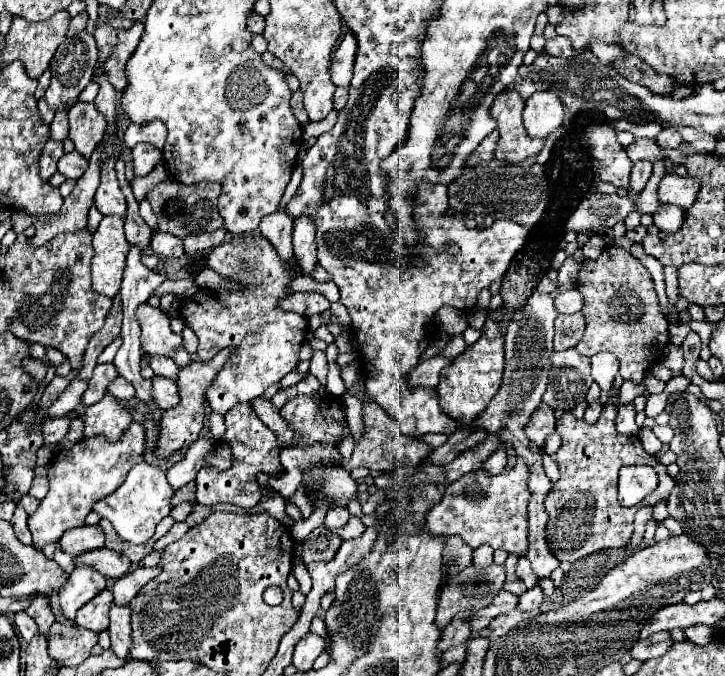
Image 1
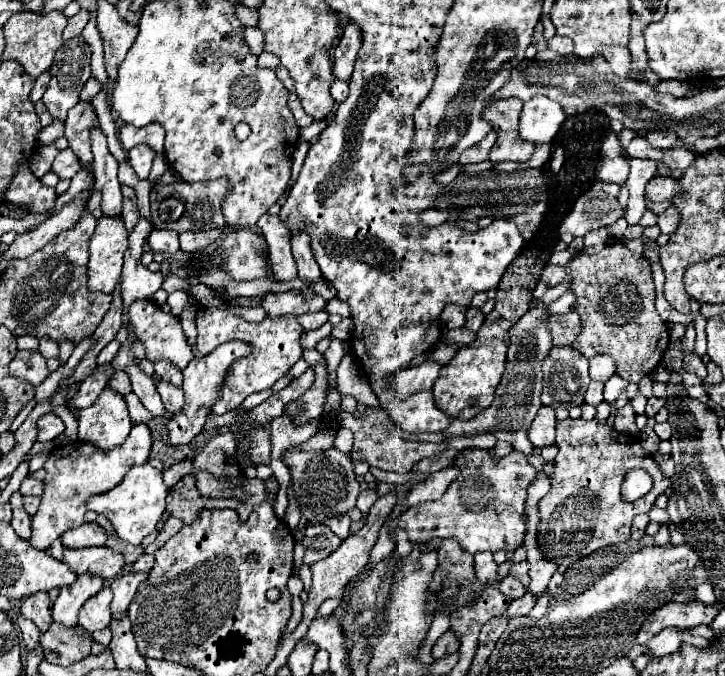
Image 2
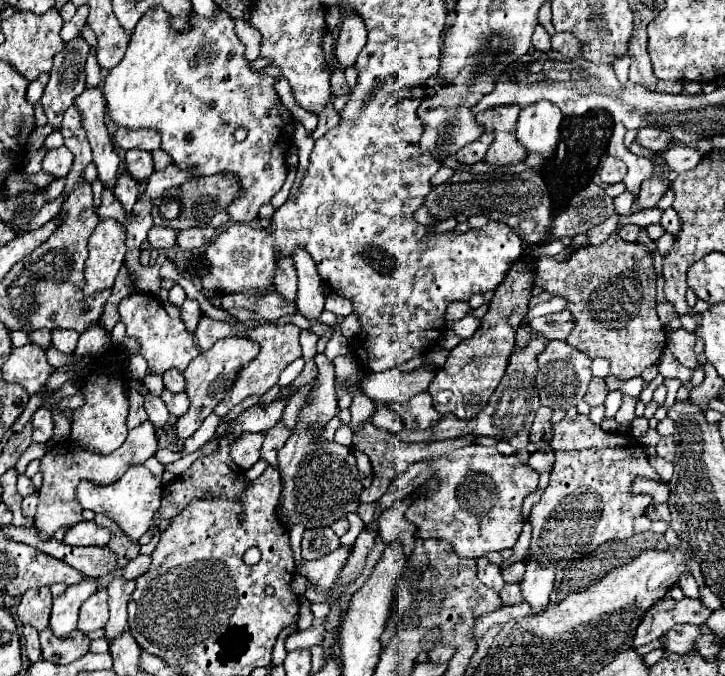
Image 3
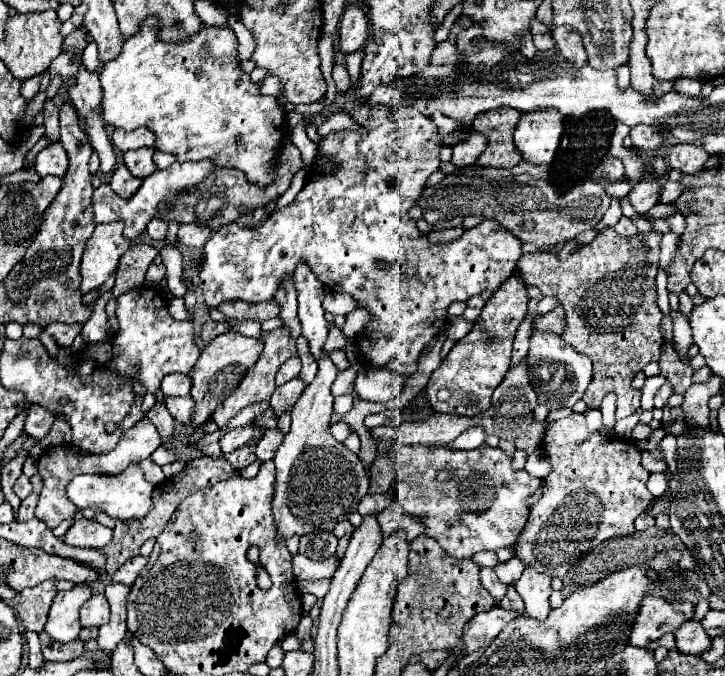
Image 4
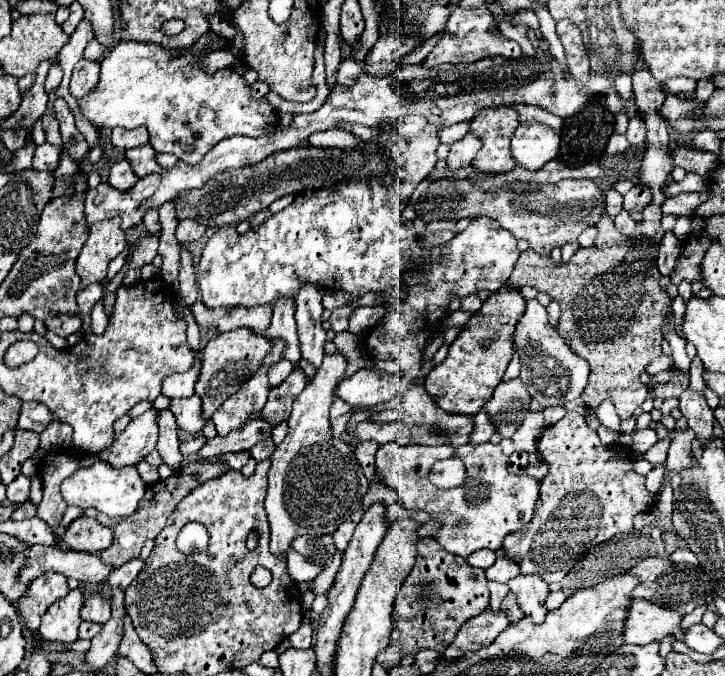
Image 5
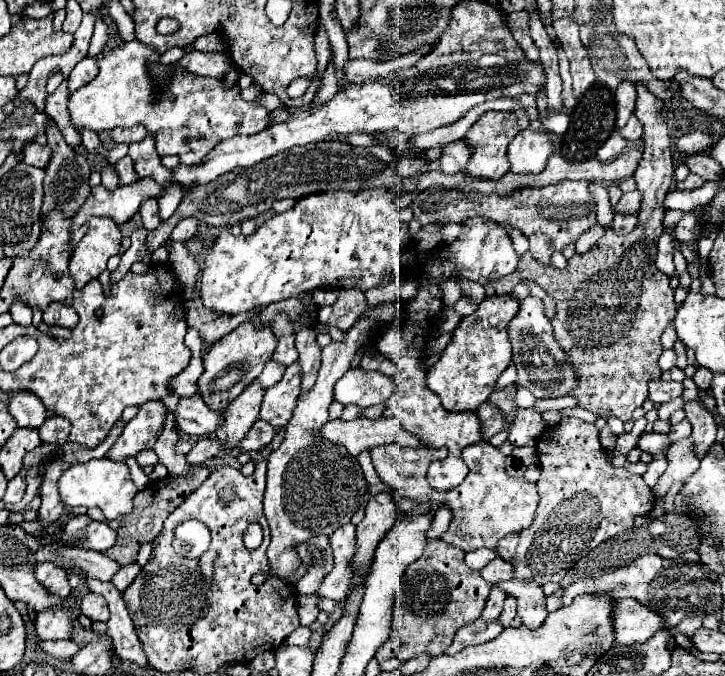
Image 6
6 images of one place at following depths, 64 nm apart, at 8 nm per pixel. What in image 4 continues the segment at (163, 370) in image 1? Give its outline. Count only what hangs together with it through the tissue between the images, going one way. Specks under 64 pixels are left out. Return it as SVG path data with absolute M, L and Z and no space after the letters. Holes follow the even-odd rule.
M168 374L162 380L162 392L166 398L188 396L192 388L192 378L188 374Z

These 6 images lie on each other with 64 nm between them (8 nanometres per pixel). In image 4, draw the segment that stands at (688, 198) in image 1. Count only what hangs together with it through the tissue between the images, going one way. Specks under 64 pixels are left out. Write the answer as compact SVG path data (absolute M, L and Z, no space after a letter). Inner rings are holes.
M640 180L632 186L628 200L632 204L632 208L640 214L646 214L656 202L658 202L658 192L660 192L660 184L654 180Z

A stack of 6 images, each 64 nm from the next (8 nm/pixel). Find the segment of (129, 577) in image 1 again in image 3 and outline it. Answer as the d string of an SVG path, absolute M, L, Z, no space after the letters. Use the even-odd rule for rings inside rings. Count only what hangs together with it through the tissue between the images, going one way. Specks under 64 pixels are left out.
M114 578L106 588L108 596L110 596L110 600L108 600L110 620L104 626L108 642L116 640L116 636L120 636L120 632L124 632L124 628L126 628L126 604L128 604L134 588L136 588L136 582L124 580L124 578Z

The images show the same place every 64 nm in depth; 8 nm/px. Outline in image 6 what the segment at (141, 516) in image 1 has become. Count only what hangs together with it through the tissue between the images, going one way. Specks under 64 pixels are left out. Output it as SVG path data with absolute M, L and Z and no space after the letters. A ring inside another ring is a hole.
M100 458L84 464L72 464L70 468L66 468L58 480L58 492L66 506L98 506L108 520L114 520L132 510L132 498L136 496L138 488L132 484L126 464Z

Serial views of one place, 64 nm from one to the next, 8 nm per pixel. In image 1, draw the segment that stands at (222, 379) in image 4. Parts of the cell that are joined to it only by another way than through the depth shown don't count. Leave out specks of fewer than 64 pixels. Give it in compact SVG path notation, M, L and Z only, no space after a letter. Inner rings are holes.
M222 348L212 360L208 360L208 362L190 362L186 368L180 370L180 378L178 378L180 406L172 408L172 410L166 410L162 420L160 420L160 436L158 436L158 444L156 444L158 458L164 458L164 456L176 452L182 446L188 448L192 442L198 440L198 434L200 434L200 430L204 426L204 420L206 420L206 412L204 412L206 390L214 384L214 378L220 372L220 366L224 366L228 362L228 356L232 356L232 352L236 352L236 348Z

